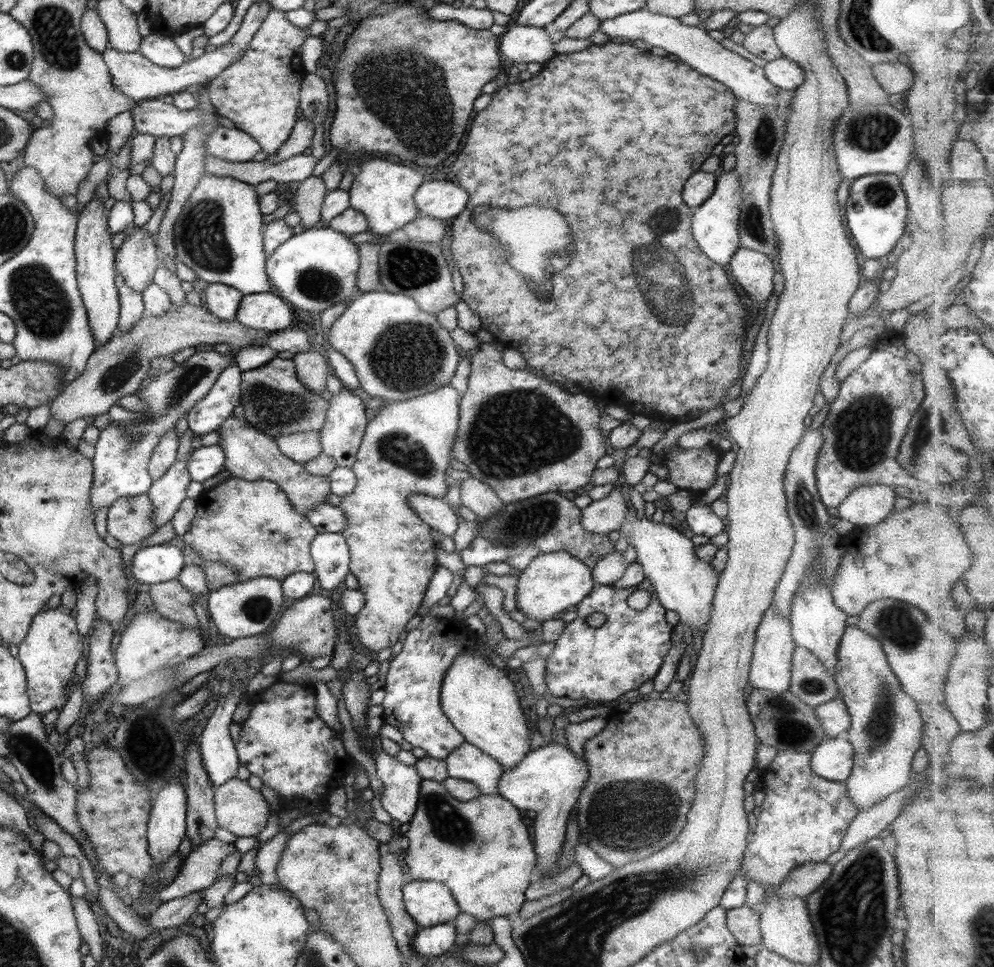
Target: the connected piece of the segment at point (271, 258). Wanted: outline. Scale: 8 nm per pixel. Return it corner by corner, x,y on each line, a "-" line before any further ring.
330,227
305,229
293,234
282,243
266,259
266,272
269,276
272,290
284,301
290,302
296,308
308,310
313,316
335,304
347,301
356,290
356,277
360,261
357,244
346,237
346,234
336,232

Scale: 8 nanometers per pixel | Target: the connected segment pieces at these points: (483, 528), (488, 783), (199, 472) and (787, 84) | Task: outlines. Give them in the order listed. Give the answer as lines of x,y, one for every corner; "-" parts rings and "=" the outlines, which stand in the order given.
547,492
503,506
500,512
479,518
477,527
473,524
476,537
489,540
494,545
508,547
520,553
528,546
540,550
540,555
550,552
568,552
580,560
590,571
608,554
614,551
614,541
608,535
587,531
581,523
582,511
574,501
557,492
=
464,741
446,758
448,776
473,782
482,795
496,794
503,766
473,744
=
218,445
193,449
187,458
190,480
203,483
224,469
225,454
=
789,58
771,60
764,68
765,78
784,91
794,91
804,83
804,70

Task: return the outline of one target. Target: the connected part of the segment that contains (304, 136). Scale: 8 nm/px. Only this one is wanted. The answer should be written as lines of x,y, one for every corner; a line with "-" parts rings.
297,119
291,136
278,148
273,155
268,155
265,160
268,162
284,162
293,156
302,154
308,147
311,147
315,134
315,125
306,119

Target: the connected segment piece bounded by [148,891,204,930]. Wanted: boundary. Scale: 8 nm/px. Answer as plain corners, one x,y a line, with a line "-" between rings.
198,891
182,898
163,902
151,913
148,922
154,930
174,928
182,923
188,923
203,900
202,891

